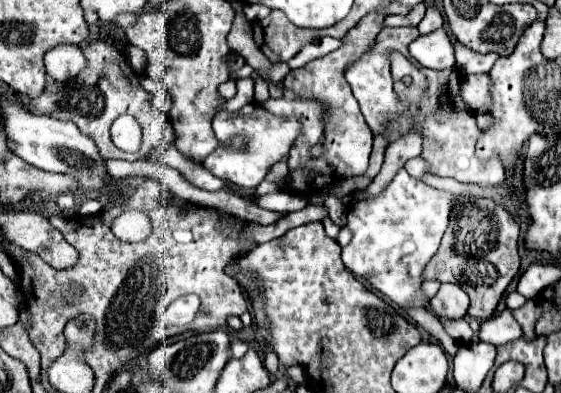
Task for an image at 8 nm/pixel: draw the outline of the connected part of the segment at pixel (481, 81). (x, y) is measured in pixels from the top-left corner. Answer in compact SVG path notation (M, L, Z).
M466 75L462 83L462 97L474 111L488 113L492 107L490 87L492 87L490 75Z

